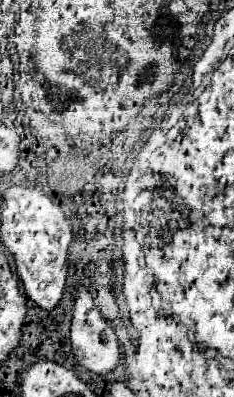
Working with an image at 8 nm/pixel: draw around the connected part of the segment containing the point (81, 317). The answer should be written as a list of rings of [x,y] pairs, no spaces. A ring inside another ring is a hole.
[[[75,286],[77,298],[75,298],[75,308],[73,308],[73,326],[71,326],[71,344],[73,344],[73,354],[77,364],[87,368],[89,372],[109,378],[117,364],[121,362],[121,352],[119,352],[119,340],[115,336],[115,330],[105,322],[101,316],[99,308],[93,304],[91,294],[83,286]]]

